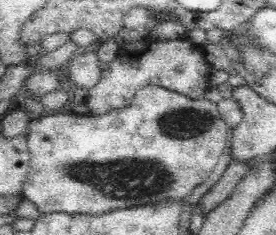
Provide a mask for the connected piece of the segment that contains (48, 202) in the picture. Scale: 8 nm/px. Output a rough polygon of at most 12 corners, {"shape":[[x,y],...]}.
{"shape":[[155,85],[101,115],[32,116],[41,214],[183,201],[229,129]]}

